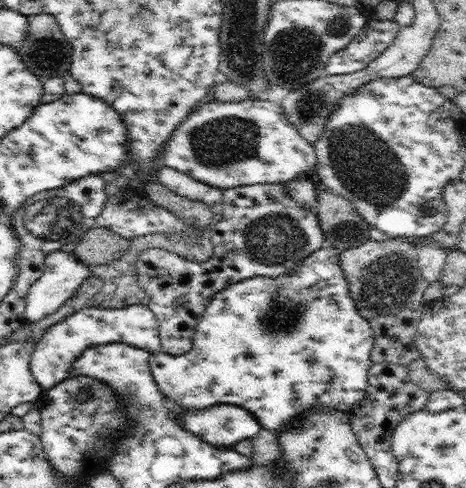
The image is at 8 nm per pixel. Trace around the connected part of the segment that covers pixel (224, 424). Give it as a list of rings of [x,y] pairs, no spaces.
[[[223,403],[200,410],[182,409],[181,426],[219,449],[232,448],[240,440],[252,440],[262,430],[252,413],[235,404]]]

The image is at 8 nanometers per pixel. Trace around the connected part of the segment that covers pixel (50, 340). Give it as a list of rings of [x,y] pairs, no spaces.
[[[132,305],[124,309],[82,308],[51,325],[36,345],[29,362],[30,372],[43,389],[48,390],[69,377],[71,364],[87,348],[102,344],[122,343],[148,349],[151,353],[163,352],[159,321],[147,306]]]

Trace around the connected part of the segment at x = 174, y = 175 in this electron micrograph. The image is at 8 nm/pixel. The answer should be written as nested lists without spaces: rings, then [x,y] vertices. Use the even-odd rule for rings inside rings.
[[[160,166],[156,169],[154,177],[172,192],[190,200],[202,201],[207,205],[213,205],[223,200],[221,188],[200,182],[189,174],[176,169]]]

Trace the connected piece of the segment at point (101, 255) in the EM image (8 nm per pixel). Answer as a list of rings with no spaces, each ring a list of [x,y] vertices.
[[[95,225],[85,232],[74,253],[87,265],[110,265],[125,253],[130,243],[131,239],[125,239],[113,230]]]

